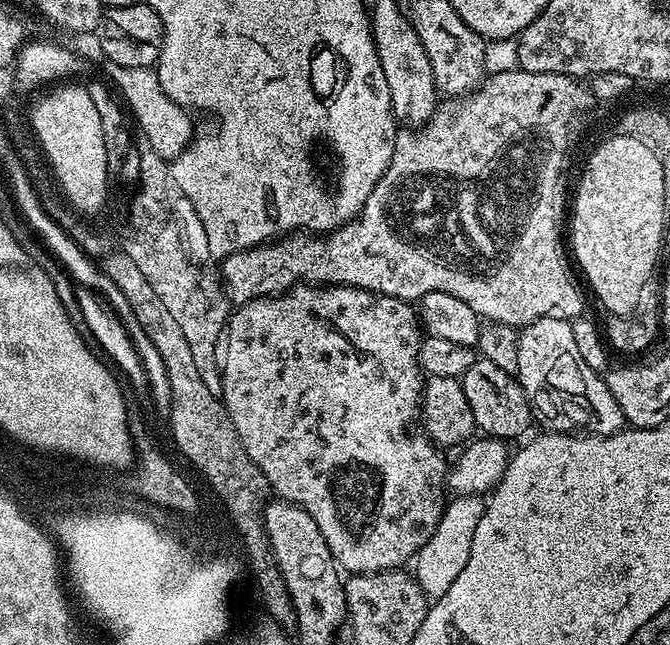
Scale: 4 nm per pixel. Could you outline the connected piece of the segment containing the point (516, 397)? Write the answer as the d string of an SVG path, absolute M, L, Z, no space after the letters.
M477 358L470 370L464 372L460 385L466 392L466 402L470 402L470 414L474 414L477 429L485 437L512 442L515 436L522 435L531 426L534 409L522 390L519 379L494 362Z

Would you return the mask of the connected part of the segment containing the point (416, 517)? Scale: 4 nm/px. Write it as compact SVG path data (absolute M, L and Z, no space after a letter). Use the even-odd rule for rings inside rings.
M301 282L293 284L287 292L278 296L263 296L248 304L239 305L228 317L226 339L222 344L220 381L224 387L224 408L234 422L234 430L248 457L267 478L269 489L279 499L306 510L306 514L310 514L310 518L318 522L318 530L322 538L326 538L326 546L330 546L333 561L348 574L403 569L407 565L404 563L407 560L409 563L434 534L444 512L444 492L446 493L450 464L449 461L444 461L445 453L432 443L422 423L422 397L426 376L420 366L421 339L422 324L418 319L417 309L409 301L367 292L365 288L317 286Z

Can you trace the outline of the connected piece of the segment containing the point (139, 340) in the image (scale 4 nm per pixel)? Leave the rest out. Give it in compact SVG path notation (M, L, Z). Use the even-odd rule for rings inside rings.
M23 162L12 164L12 168L3 167L3 175L6 177L9 189L12 193L12 199L26 224L29 224L38 235L44 239L44 244L53 252L55 259L68 260L68 264L63 268L69 277L77 285L91 289L108 306L120 320L122 326L128 331L130 339L132 339L134 350L137 351L138 358L141 360L142 369L145 370L146 378L149 380L149 393L152 395L153 406L157 413L168 414L172 410L172 395L170 394L170 378L166 374L166 365L162 362L162 357L158 355L158 350L154 347L154 342L150 342L150 337L146 335L146 330L142 330L142 326L138 322L138 314L134 314L134 310L130 306L130 302L126 302L126 297L122 294L122 290L118 290L118 286L114 286L114 282L110 282L110 278L106 278L106 274L102 274L93 261L85 256L84 251L75 244L61 225L52 221L48 224L50 217L39 204L39 198L36 197L35 191L31 186L31 180L28 177L27 170L24 168Z

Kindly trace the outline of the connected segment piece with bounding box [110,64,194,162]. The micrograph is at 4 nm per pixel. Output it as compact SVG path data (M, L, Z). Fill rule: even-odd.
M117 64L111 65L111 83L118 89L127 111L136 115L136 120L140 123L140 128L144 131L147 147L154 151L166 161L175 160L178 153L187 148L192 140L194 129L189 109L183 108L181 104L176 104L168 95L160 89L160 83L152 68L123 68Z

